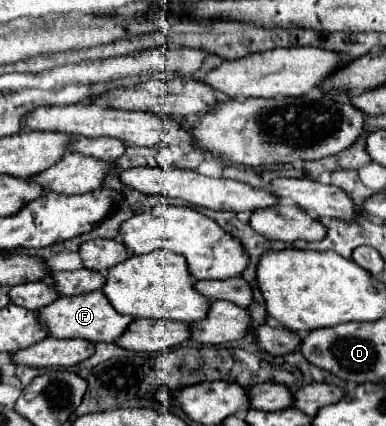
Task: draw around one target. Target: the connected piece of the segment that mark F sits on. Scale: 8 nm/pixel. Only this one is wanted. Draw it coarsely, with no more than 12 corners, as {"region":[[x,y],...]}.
{"region":[[101,292],[39,312],[55,338],[115,342],[135,320]]}

